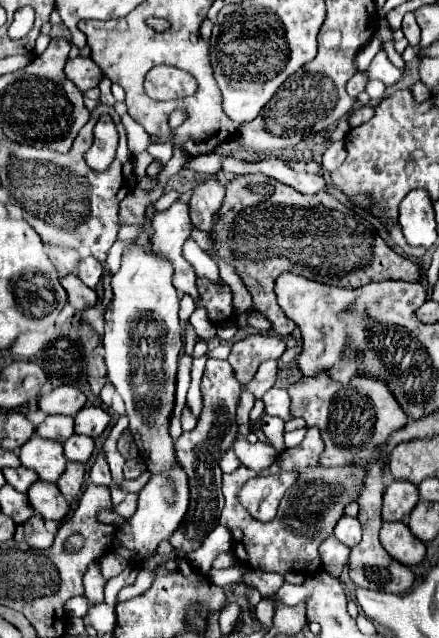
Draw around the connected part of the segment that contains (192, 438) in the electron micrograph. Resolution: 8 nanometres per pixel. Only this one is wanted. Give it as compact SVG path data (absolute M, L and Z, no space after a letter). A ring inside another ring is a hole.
M208 358L206 370L202 376L202 396L204 396L204 408L200 422L192 432L184 432L174 448L176 448L176 458L182 464L182 468L188 474L188 486L190 486L190 504L184 520L176 528L176 532L170 538L170 544L174 548L182 548L186 554L196 550L200 542L218 526L218 518L224 506L222 490L220 490L220 458L222 454L232 446L234 438L238 436L238 426L236 426L236 406L238 406L238 396L240 396L240 384L234 376L232 366L228 360L214 360Z

